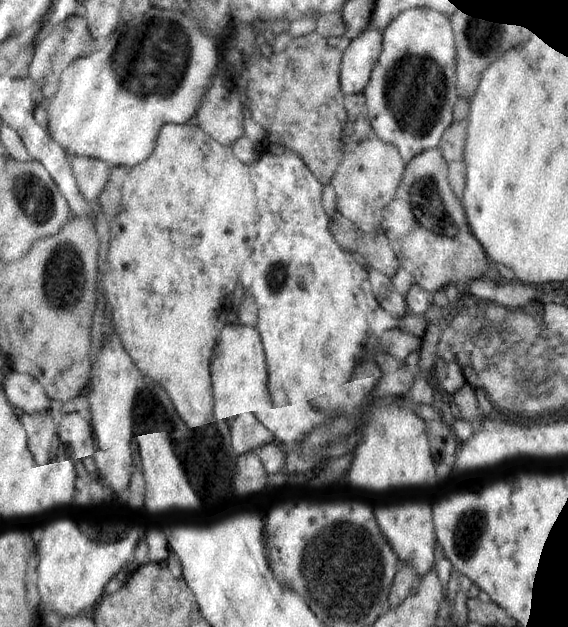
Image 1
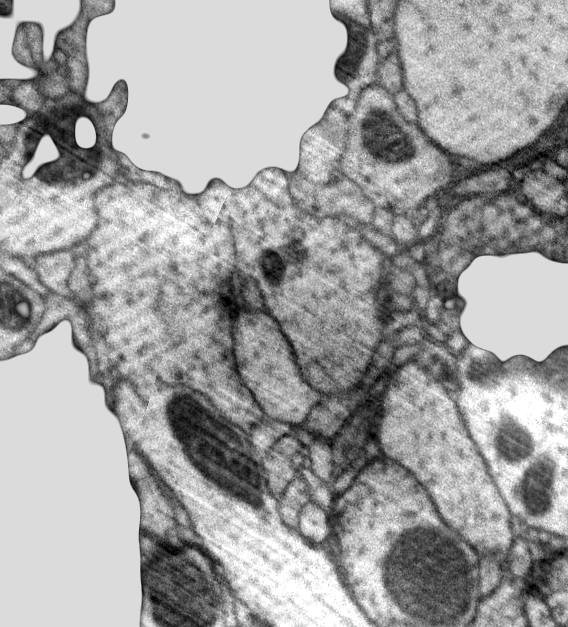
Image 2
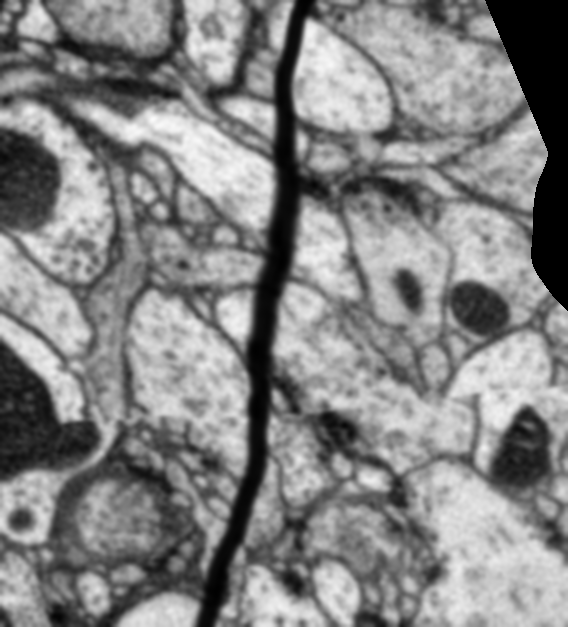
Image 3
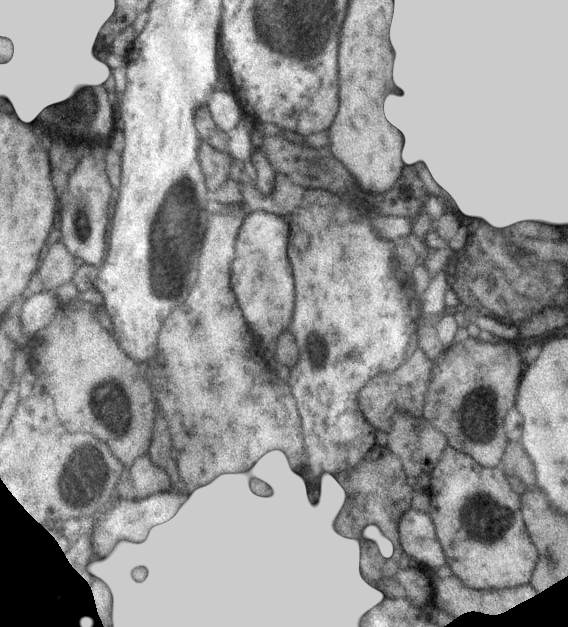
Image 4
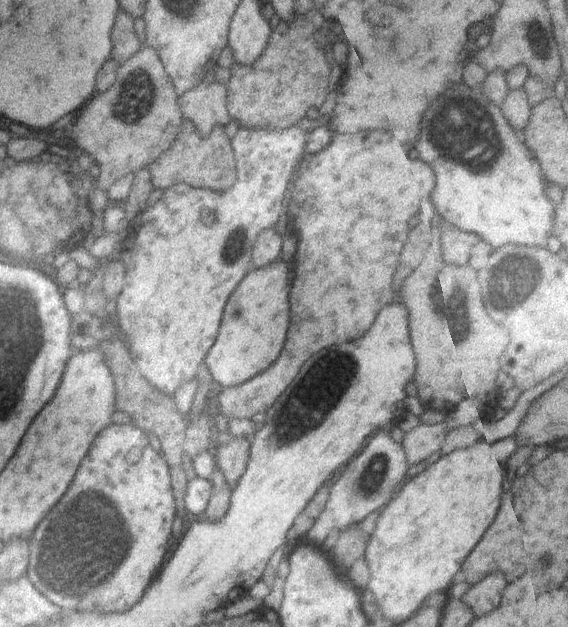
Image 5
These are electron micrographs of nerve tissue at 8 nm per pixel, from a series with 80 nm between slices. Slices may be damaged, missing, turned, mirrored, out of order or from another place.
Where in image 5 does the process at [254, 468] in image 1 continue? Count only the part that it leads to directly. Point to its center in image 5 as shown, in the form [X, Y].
[230, 461]

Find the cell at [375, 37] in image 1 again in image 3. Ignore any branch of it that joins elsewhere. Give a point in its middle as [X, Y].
[336, 592]

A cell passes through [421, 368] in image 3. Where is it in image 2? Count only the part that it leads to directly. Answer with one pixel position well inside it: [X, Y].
[54, 269]

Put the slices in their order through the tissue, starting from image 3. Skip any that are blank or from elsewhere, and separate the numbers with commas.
3, 5, 4, 2, 1

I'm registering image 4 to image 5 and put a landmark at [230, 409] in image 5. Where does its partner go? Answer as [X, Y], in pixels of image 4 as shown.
[239, 199]

